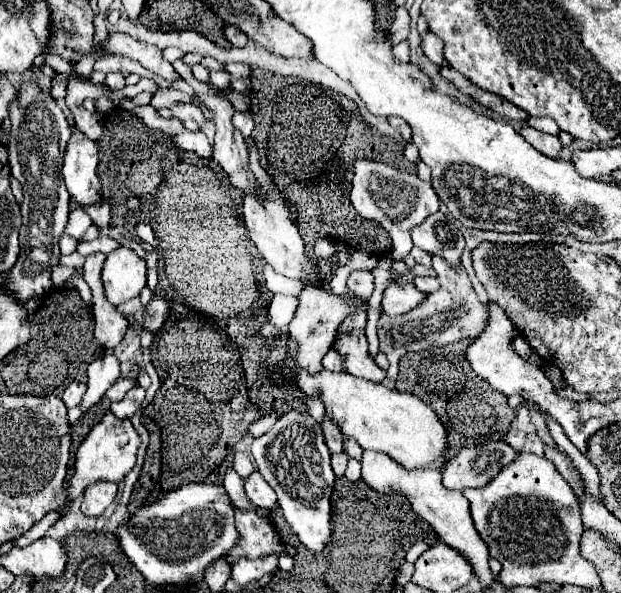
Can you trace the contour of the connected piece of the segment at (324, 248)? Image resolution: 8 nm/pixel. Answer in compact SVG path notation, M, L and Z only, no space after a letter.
M318 238L315 242L315 256L325 258L325 260L333 260L333 256L335 256L333 241L329 242L327 238Z

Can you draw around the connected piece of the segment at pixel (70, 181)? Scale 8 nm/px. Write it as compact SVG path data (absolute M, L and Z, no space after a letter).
M75 130L65 154L63 180L71 200L79 208L91 206L101 200L101 180L97 176L97 162L99 162L97 142L83 138L83 134Z

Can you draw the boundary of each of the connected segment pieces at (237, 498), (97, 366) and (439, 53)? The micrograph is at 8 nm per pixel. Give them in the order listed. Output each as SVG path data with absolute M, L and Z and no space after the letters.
M230 470L226 474L223 486L233 505L243 510L257 510L259 514L265 514L267 518L271 516L271 512L269 512L269 510L264 508L255 508L255 505L249 501L244 492L244 481L241 480L241 477L237 474L237 472L235 472L235 470Z
M107 350L103 356L99 356L95 362L92 362L89 365L87 376L87 390L83 396L83 402L81 402L83 410L97 404L101 400L101 396L107 392L107 388L111 384L115 384L117 378L121 376L119 360L117 360L115 352Z
M425 34L423 36L423 40L421 40L421 48L423 48L423 52L425 52L425 56L431 60L431 62L435 62L435 64L439 64L439 66L445 66L447 64L447 60L445 60L445 56L443 56L443 42L435 36L435 34Z

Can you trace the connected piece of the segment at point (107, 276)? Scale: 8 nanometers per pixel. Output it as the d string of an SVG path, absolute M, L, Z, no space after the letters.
M119 248L111 252L103 264L101 280L105 286L105 296L113 306L119 306L135 296L147 286L145 262L129 248Z

